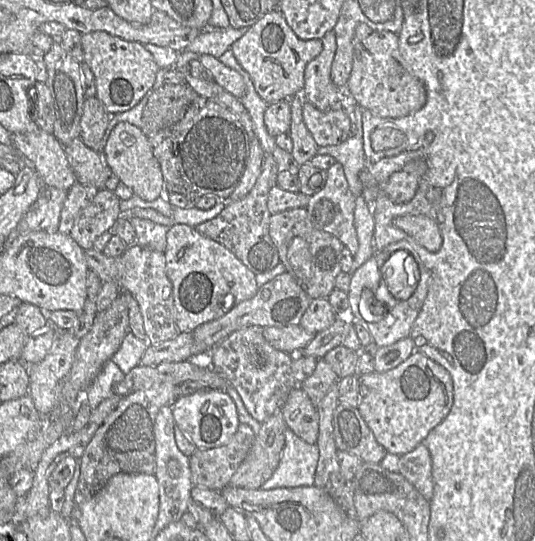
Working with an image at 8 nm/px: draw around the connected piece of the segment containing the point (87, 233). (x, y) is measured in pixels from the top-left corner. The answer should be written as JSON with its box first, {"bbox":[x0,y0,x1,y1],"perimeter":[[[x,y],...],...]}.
{"bbox":[57,183,120,250],"perimeter":[[[76,183],[67,190],[57,231],[73,238],[84,250],[90,249],[101,234],[113,230],[120,217],[120,203],[114,191]]]}

